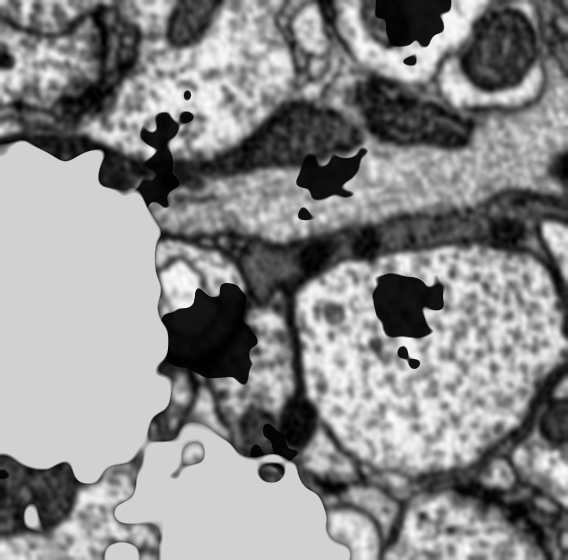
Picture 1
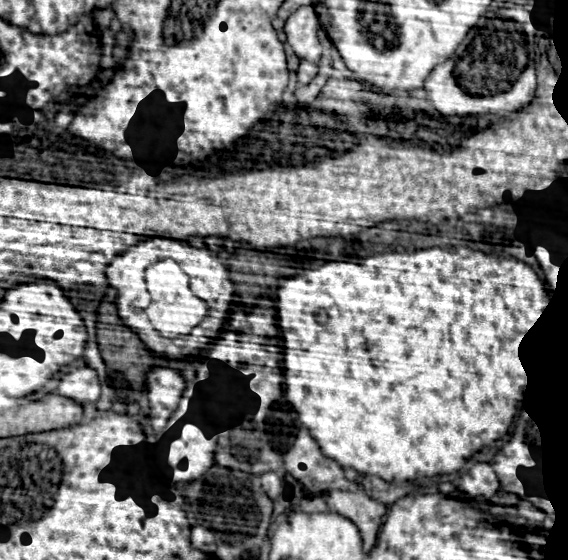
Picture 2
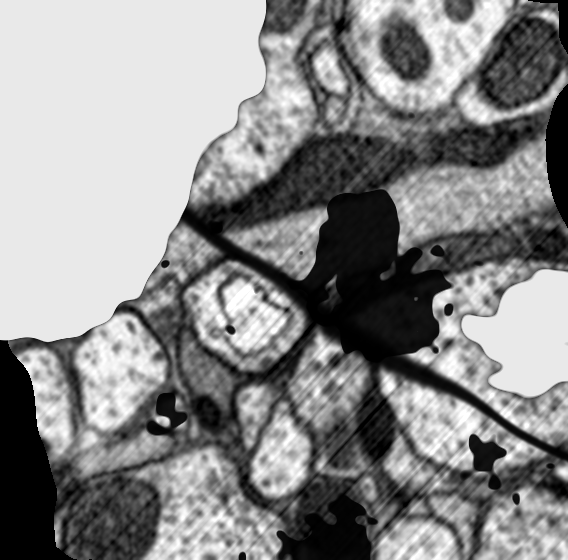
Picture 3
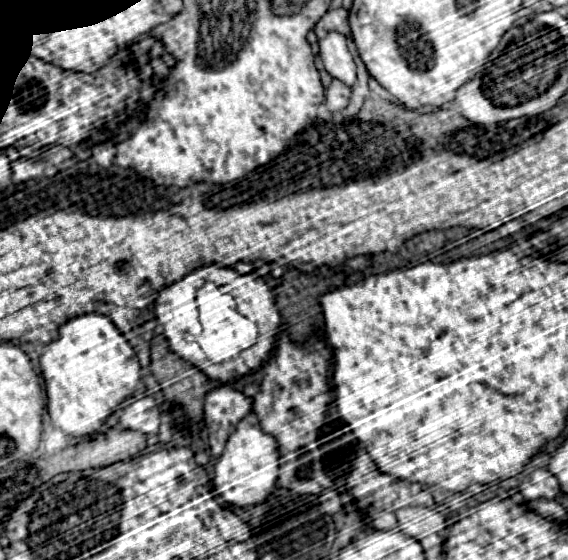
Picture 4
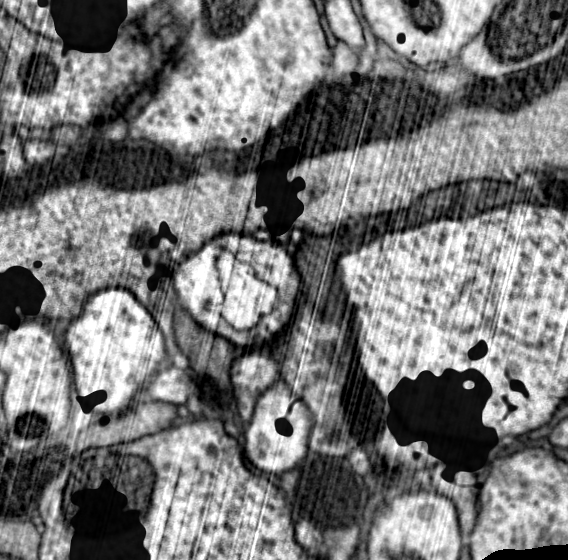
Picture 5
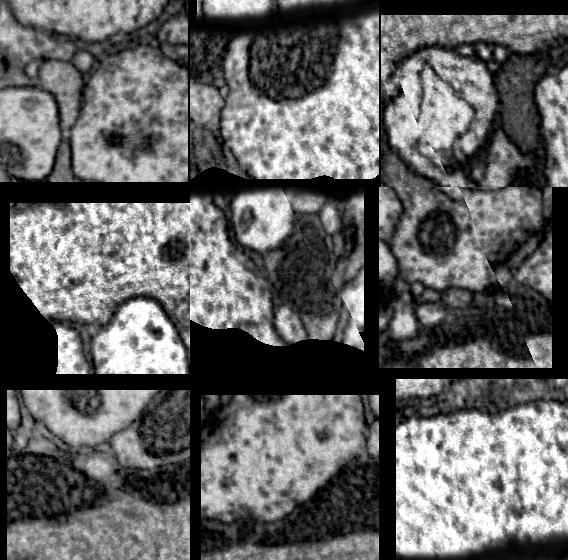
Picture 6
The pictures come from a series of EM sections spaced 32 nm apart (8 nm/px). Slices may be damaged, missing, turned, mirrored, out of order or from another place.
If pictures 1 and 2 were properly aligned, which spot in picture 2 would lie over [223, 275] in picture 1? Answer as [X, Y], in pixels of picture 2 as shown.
[210, 276]

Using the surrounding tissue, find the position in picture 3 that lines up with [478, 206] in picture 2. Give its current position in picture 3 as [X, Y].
[524, 214]

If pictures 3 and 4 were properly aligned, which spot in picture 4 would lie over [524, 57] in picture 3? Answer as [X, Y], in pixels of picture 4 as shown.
[527, 57]

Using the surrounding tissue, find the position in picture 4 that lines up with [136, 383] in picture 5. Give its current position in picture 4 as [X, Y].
[110, 410]

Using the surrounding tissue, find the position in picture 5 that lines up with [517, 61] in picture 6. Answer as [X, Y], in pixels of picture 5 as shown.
[315, 242]

